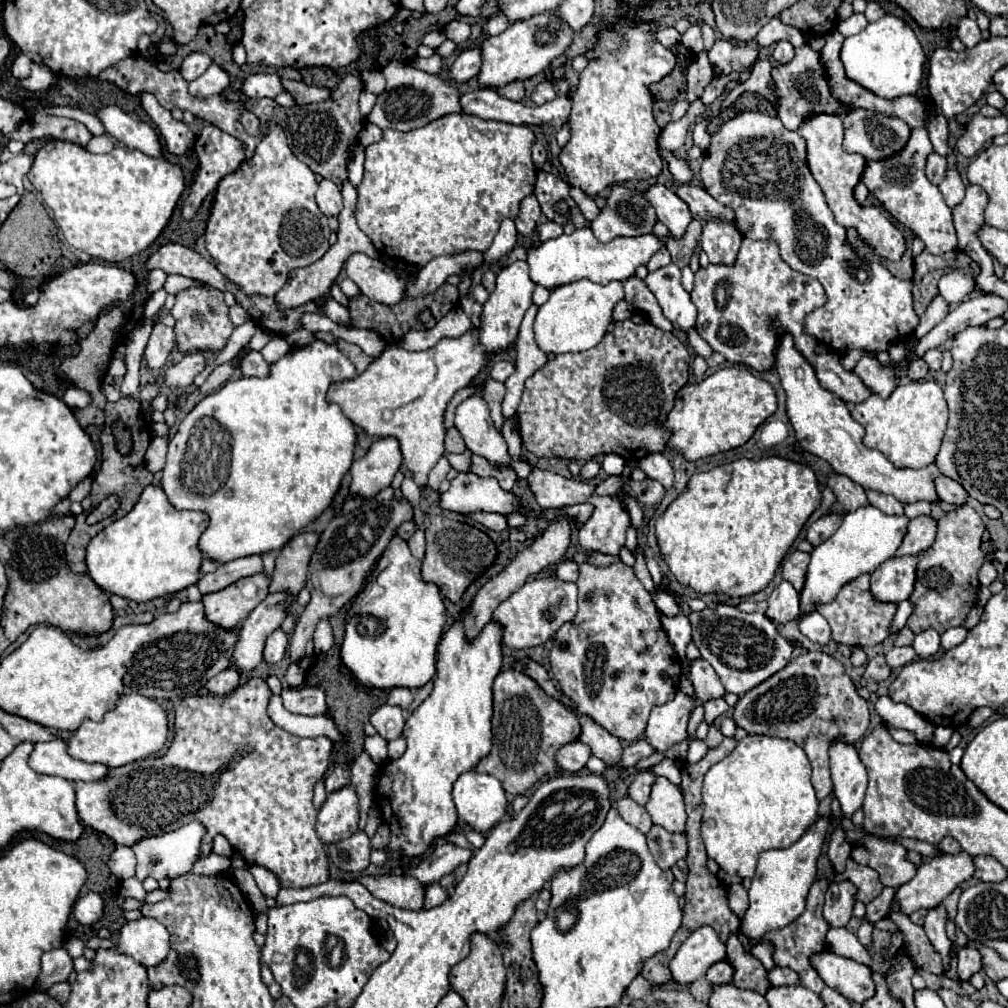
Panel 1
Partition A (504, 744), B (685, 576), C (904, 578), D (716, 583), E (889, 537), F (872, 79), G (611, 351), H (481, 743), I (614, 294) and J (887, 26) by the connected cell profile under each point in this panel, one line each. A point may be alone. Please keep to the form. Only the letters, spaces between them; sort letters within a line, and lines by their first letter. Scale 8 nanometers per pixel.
A
B D
C
E
F J
G
H
I

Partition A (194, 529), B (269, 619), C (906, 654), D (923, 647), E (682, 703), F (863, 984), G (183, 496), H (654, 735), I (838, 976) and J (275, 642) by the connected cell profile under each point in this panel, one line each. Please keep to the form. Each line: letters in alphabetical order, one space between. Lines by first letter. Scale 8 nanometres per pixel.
A
B
C
D
E H
F I
G
J

